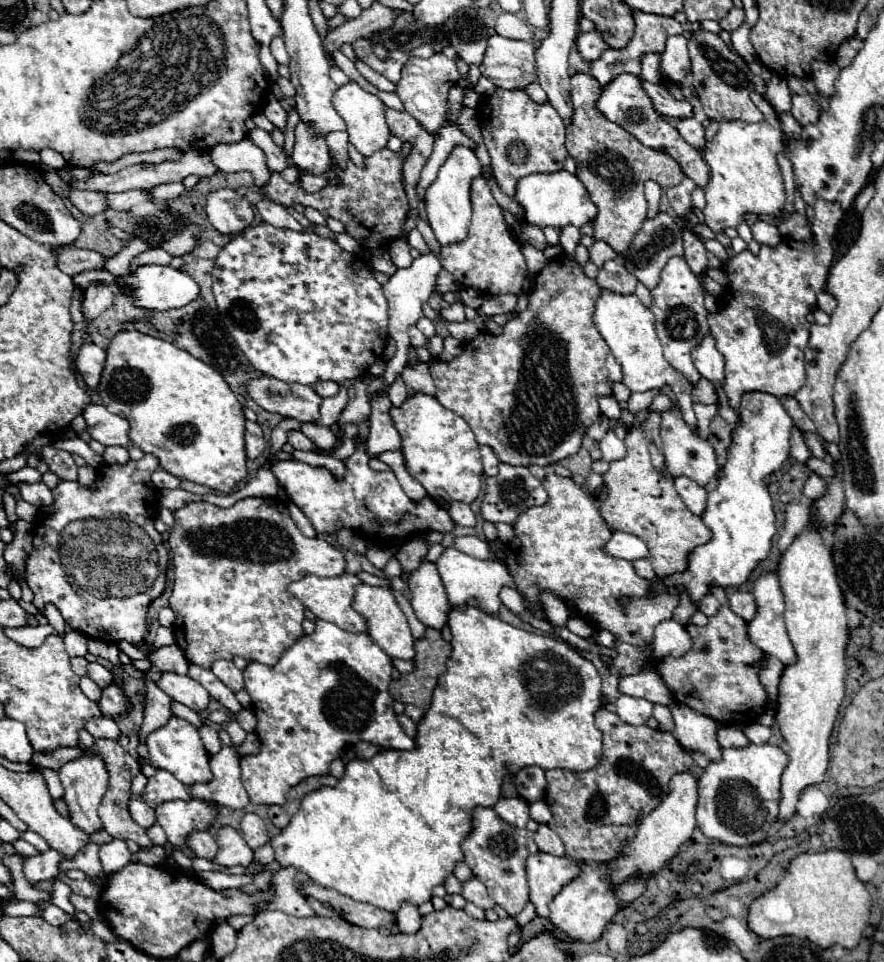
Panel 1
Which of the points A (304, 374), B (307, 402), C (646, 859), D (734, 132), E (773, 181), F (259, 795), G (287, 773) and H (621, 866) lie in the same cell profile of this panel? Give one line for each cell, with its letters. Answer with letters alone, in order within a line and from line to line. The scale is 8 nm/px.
A
B
C H
D E
F G

